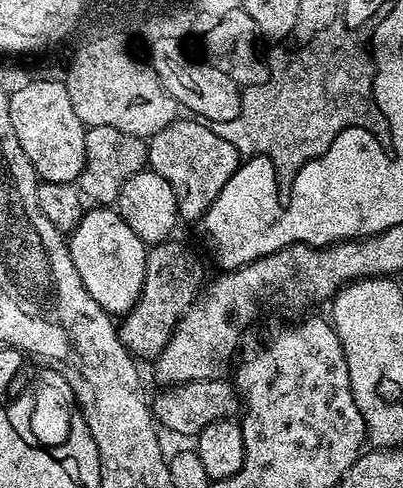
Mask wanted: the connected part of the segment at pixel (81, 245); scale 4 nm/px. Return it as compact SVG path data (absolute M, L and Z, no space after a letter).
M109 206L90 207L79 226L68 233L67 243L71 262L75 262L75 270L79 270L87 294L114 318L131 312L143 288L147 245L131 226L127 226L120 212Z

